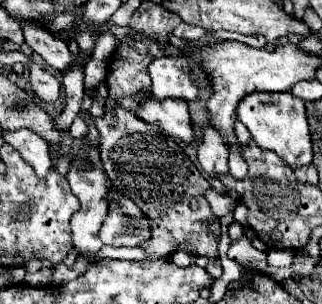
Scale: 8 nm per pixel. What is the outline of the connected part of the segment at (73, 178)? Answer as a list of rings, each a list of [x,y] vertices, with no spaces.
[[[91,155],[91,159],[95,159],[95,167],[91,169],[79,169],[79,167],[71,167],[69,173],[67,173],[67,181],[71,185],[71,191],[77,195],[81,207],[77,213],[73,213],[71,217],[71,233],[73,233],[73,247],[79,255],[83,255],[85,259],[89,259],[89,263],[95,263],[97,261],[97,255],[103,247],[101,239],[99,239],[99,227],[103,225],[103,215],[107,211],[107,201],[105,201],[105,195],[107,195],[107,175],[101,167],[101,161],[99,161],[99,155]]]

